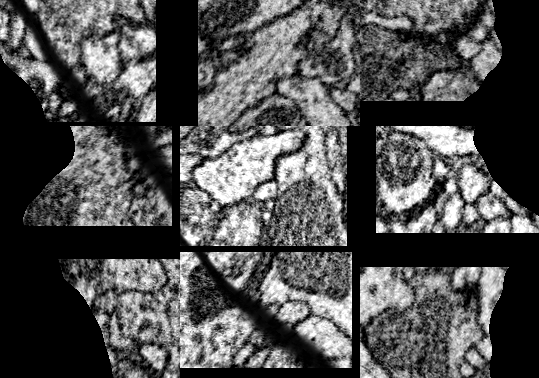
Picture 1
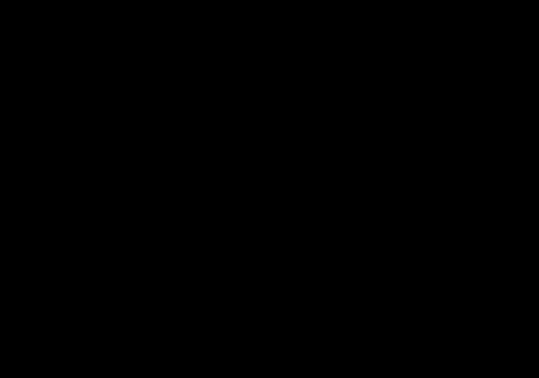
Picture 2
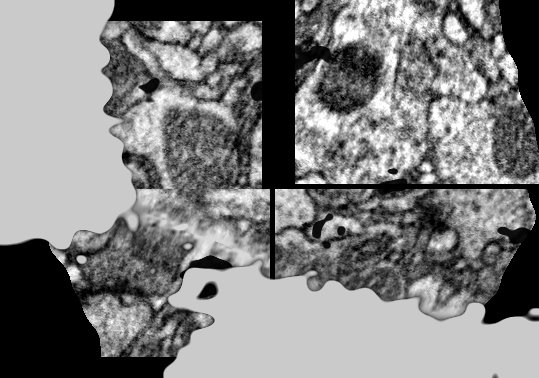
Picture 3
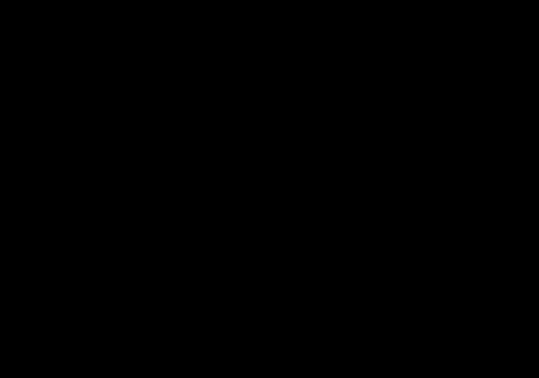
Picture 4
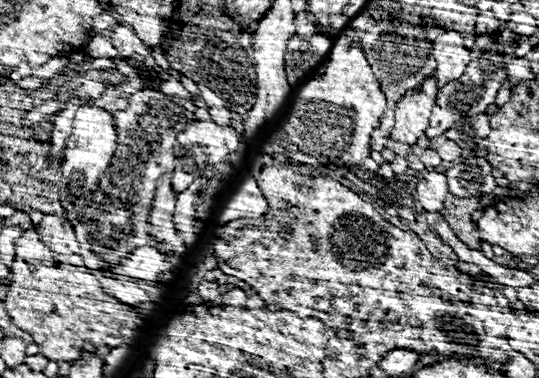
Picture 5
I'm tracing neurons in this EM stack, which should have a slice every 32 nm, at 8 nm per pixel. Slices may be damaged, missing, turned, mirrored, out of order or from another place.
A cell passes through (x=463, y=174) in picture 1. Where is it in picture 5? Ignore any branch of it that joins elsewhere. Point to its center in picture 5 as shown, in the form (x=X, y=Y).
(x=332, y=1)

